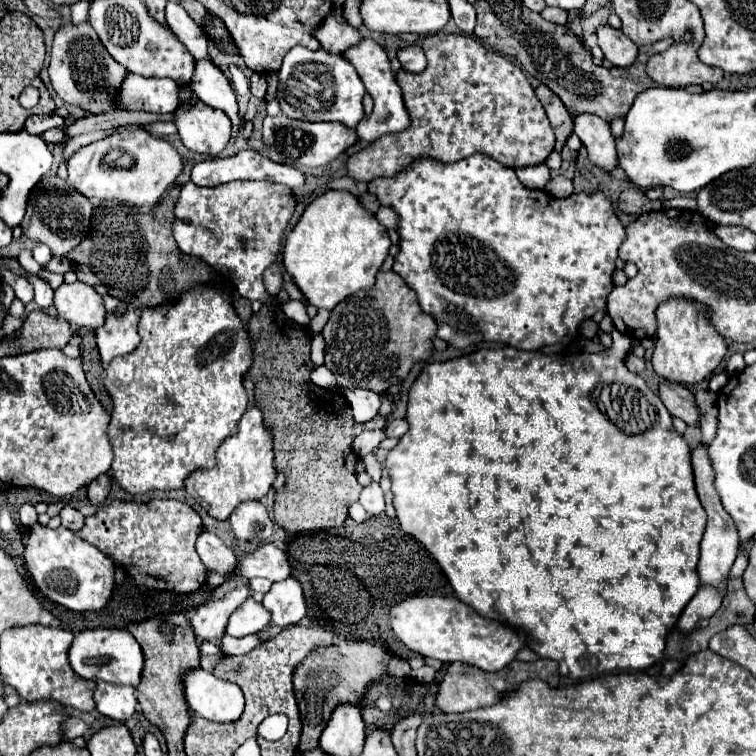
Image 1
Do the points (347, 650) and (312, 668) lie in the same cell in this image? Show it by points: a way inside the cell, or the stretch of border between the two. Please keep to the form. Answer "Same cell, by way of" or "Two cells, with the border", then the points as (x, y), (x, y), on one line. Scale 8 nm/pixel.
Same cell, by way of (349, 660)

